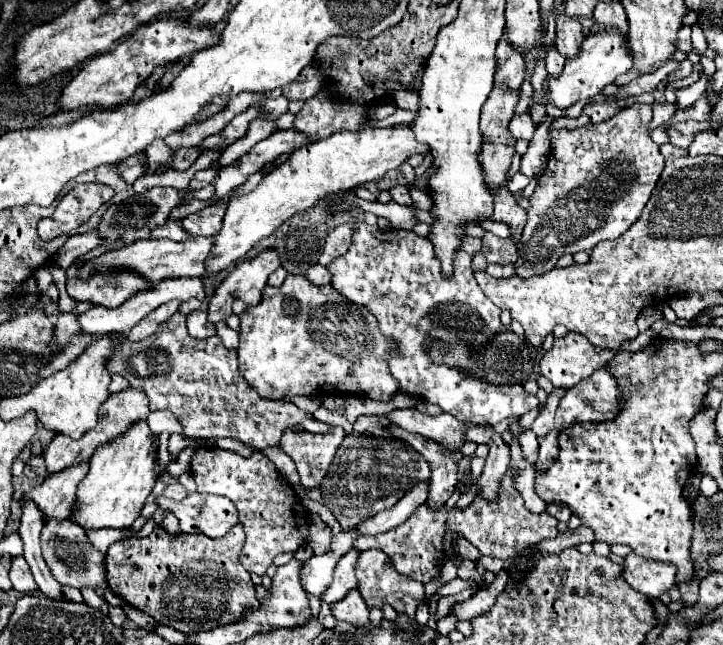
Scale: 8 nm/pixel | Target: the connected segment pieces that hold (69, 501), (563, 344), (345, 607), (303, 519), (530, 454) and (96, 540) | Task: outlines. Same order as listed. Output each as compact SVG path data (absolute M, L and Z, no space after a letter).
M75 463L59 475L49 475L39 481L23 499L33 499L47 519L67 519L75 503L75 487L85 479L89 463Z
M569 333L567 337L555 339L555 345L543 353L539 369L553 383L553 387L569 389L591 377L597 367L607 365L615 353L619 351L599 349L591 345L583 335Z
M357 589L349 591L341 601L333 603L331 611L337 621L347 621L357 627L367 625L369 621L369 607L363 603L363 597L359 595Z
M215 449L211 459L191 461L191 475L197 481L199 493L225 495L237 507L239 521L247 535L239 561L249 573L265 575L267 567L279 553L293 553L307 543L309 511L297 499L293 485L281 477L275 463L261 451L253 451L251 457L241 457L227 449Z
M525 431L519 435L519 443L521 443L521 449L523 449L523 459L527 463L535 463L537 461L537 449L539 449L539 443L537 443L537 437L533 431Z
M87 529L87 537L89 537L89 543L97 547L97 551L105 553L109 549L109 545L113 545L115 541L123 539L125 537L125 531L127 529Z

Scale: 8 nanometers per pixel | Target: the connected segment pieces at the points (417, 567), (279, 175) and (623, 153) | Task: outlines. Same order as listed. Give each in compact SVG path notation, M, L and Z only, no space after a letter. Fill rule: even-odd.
M507 469L507 475L503 477L503 483L499 487L499 495L495 499L491 499L491 503L487 503L487 499L479 499L479 495L473 499L471 505L467 507L427 507L427 503L423 503L423 507L417 507L411 513L411 519L407 519L407 523L401 523L399 527L385 531L383 535L359 535L359 539L355 539L355 549L357 551L365 551L365 549L381 549L385 555L389 555L389 559L393 561L395 569L403 575L407 575L409 579L421 581L421 583L431 583L441 579L441 571L443 571L443 563L445 563L445 535L447 531L455 531L457 535L469 539L483 555L489 557L499 557L503 561L513 559L519 551L525 551L527 547L555 537L557 525L559 521L551 515L547 515L545 511L535 515L525 507L525 501L521 497L521 493L515 489L515 479L517 479L517 471Z
M409 123L391 127L369 127L365 131L337 131L327 139L313 141L289 155L289 159L267 173L255 191L229 201L223 227L213 237L211 255L207 257L207 273L219 273L231 263L243 259L253 245L269 237L283 221L295 213L303 213L327 193L355 189L367 181L381 179L387 171L403 165L411 155L427 153L427 145L419 143Z
M633 103L631 113L627 109L619 111L615 117L597 123L597 125L583 125L577 129L559 129L553 131L553 143L547 167L543 175L537 179L535 193L531 195L527 225L523 229L523 239L519 243L519 259L517 259L517 275L531 277L547 273L555 267L557 257L563 253L577 253L577 251L591 251L599 241L617 239L625 233L641 215L645 203L655 189L655 183L663 171L665 157L659 151L647 133L647 125L651 121L653 107L645 103ZM605 165L617 165L621 181L607 181L601 179L605 173Z

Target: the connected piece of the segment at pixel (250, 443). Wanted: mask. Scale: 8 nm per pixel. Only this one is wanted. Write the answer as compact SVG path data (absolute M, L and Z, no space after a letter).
M175 313L169 321L161 323L159 329L143 341L133 343L127 339L127 335L117 335L117 337L119 337L119 345L107 363L109 373L121 373L131 383L131 387L143 389L149 397L151 411L169 409L179 419L187 437L203 437L203 439L231 437L245 443L251 449L267 449L267 447L277 447L281 433L293 425L301 425L305 431L311 433L325 433L331 429L329 425L317 421L311 413L299 409L291 401L269 401L259 397L255 391L251 391L251 387L239 375L237 353L225 349L223 343L219 343L219 337L191 339L191 335L187 335L185 315L181 313Z

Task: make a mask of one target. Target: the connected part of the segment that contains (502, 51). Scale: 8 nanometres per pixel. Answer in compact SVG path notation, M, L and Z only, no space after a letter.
M507 35L501 37L497 45L497 73L495 73L495 83L509 87L509 89L519 89L525 77L525 61L519 51L511 51L511 43L507 43Z

